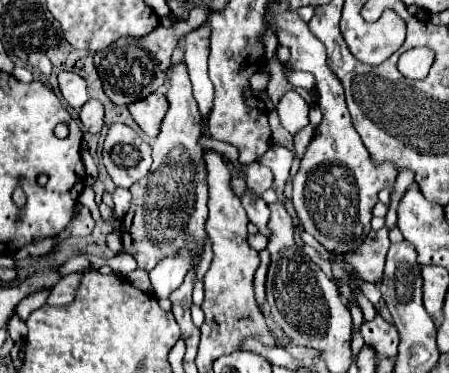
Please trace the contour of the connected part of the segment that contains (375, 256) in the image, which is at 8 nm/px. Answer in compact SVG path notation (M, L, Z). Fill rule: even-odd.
M381 228L377 232L371 230L355 252L343 256L355 268L355 272L367 282L381 282L387 248L391 244L387 232L387 228Z

